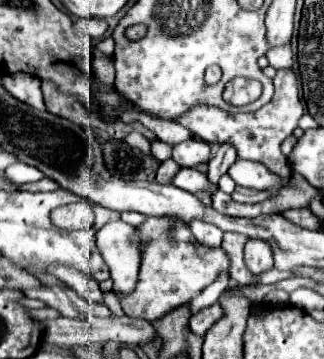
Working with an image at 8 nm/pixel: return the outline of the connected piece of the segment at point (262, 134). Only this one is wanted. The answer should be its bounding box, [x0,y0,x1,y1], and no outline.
[174,69,305,179]

